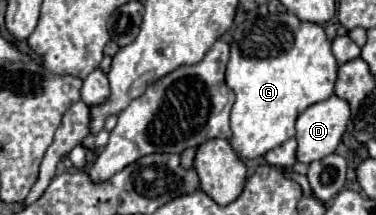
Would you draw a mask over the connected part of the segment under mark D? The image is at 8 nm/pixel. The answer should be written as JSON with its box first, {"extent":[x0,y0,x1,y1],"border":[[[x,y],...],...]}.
{"extent":[296,94,350,162],"border":[[[336,94],[306,108],[296,120],[298,160],[314,162],[336,150],[350,120],[350,106]]]}

